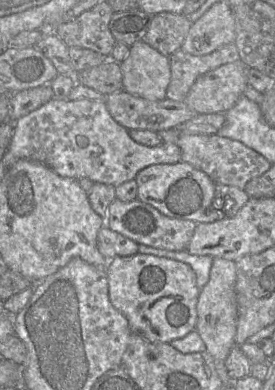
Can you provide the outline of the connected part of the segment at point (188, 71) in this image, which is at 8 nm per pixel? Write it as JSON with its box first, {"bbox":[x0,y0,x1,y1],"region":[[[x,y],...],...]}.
{"bbox":[166,43,240,102],"region":[[[230,43],[202,56],[191,55],[179,49],[169,57],[169,61],[171,76],[166,98],[184,102],[199,77],[222,65],[240,61],[240,56],[235,43]]]}

